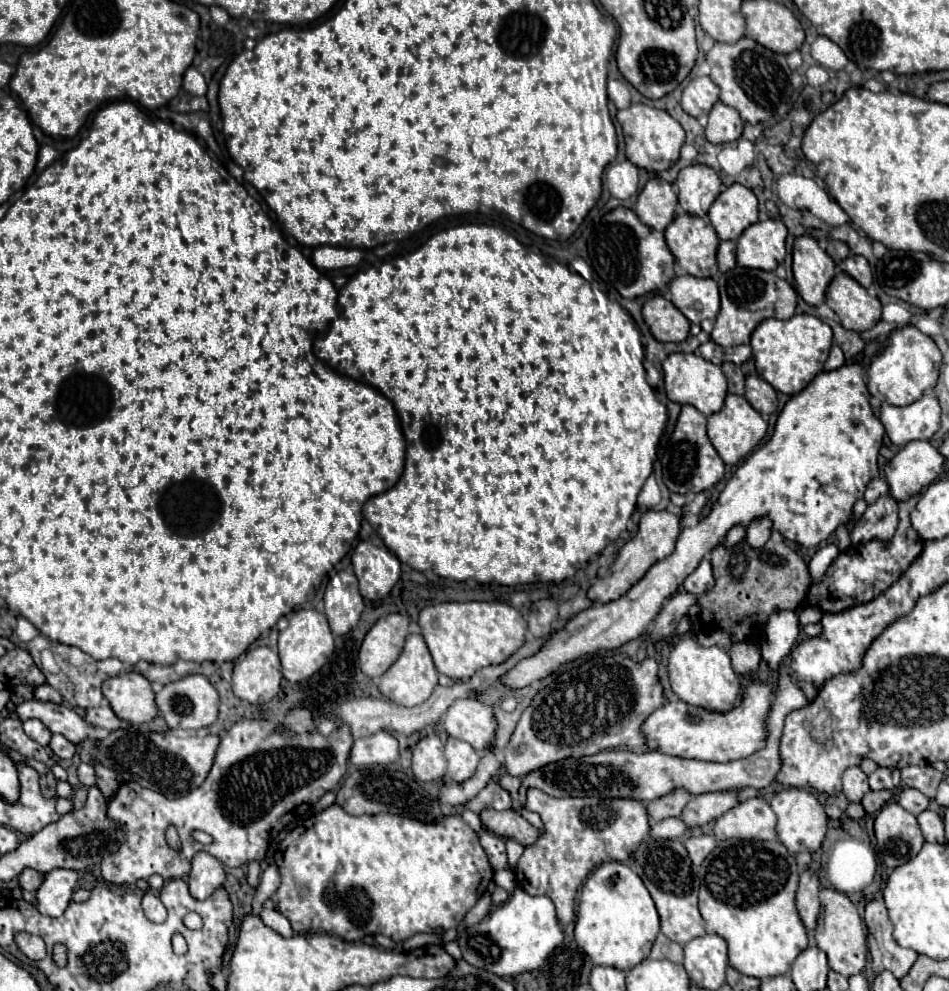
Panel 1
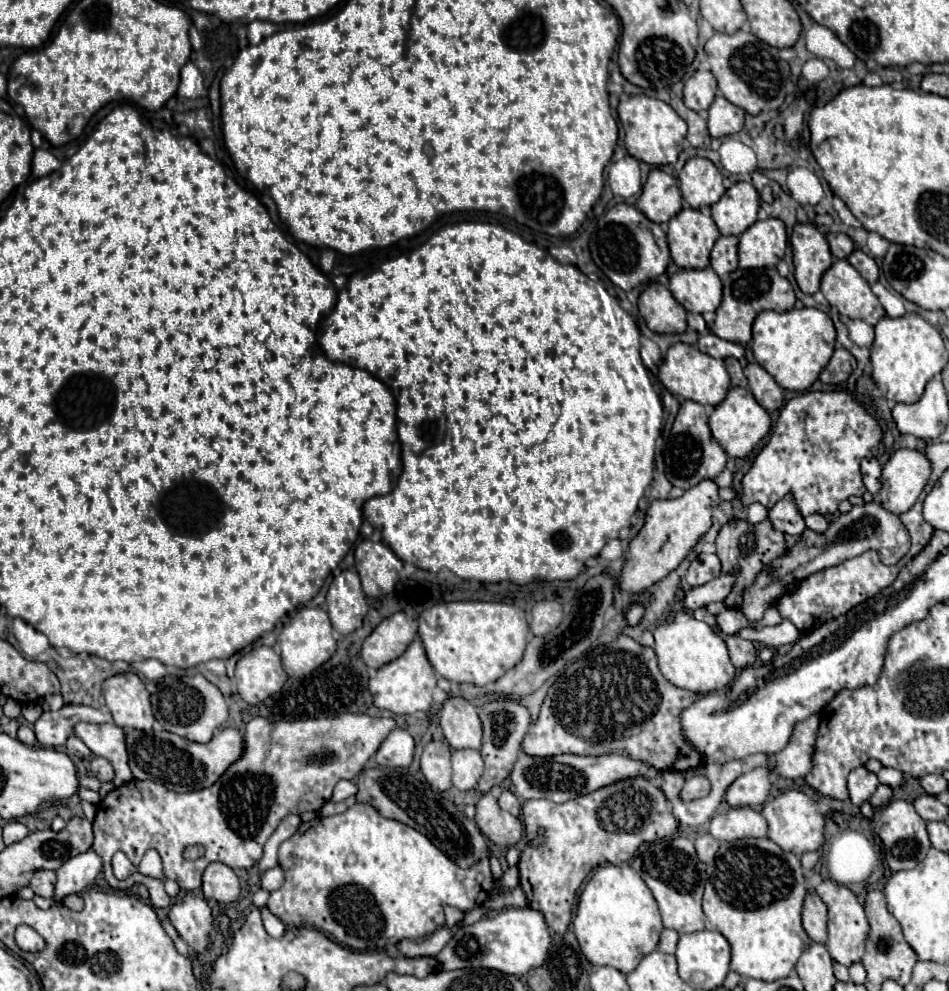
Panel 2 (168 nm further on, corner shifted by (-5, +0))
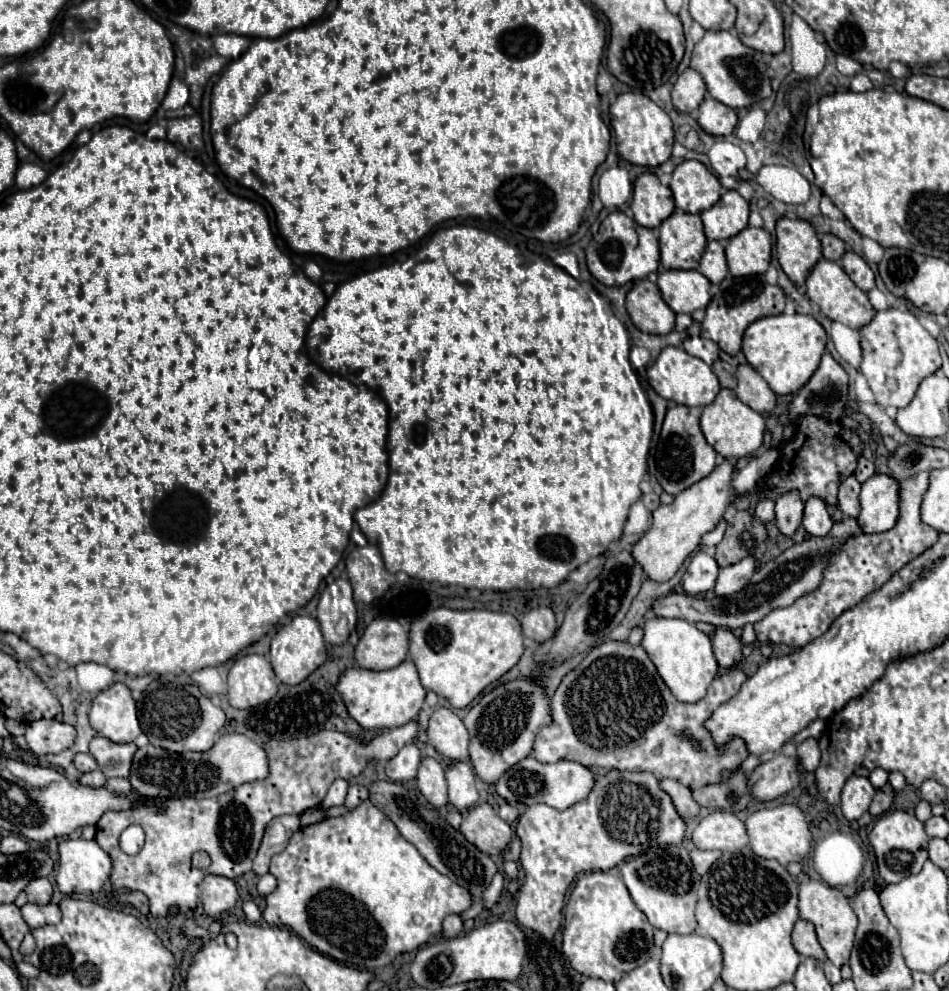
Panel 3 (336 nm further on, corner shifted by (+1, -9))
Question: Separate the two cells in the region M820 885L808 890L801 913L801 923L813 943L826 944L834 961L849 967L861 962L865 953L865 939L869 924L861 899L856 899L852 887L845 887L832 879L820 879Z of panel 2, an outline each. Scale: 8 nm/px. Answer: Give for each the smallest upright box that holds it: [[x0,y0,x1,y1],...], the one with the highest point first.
[[812,879,869,967],[801,888,827,944]]

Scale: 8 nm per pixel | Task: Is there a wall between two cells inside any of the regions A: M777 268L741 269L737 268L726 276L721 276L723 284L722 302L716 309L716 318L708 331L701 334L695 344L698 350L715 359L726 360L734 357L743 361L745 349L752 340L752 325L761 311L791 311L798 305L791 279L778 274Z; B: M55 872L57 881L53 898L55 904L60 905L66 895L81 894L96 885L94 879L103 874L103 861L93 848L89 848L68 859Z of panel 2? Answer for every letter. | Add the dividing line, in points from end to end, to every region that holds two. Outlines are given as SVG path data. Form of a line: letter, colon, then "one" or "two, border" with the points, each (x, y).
A: two, border (708, 331), (727, 340), (738, 342), (745, 347)
B: one

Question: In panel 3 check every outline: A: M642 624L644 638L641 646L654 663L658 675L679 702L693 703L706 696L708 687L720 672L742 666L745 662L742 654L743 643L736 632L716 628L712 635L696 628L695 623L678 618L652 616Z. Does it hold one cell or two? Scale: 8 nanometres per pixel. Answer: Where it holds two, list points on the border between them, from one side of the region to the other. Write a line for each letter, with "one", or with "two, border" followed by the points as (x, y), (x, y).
A: two, border (711, 635), (713, 656), (722, 671)

